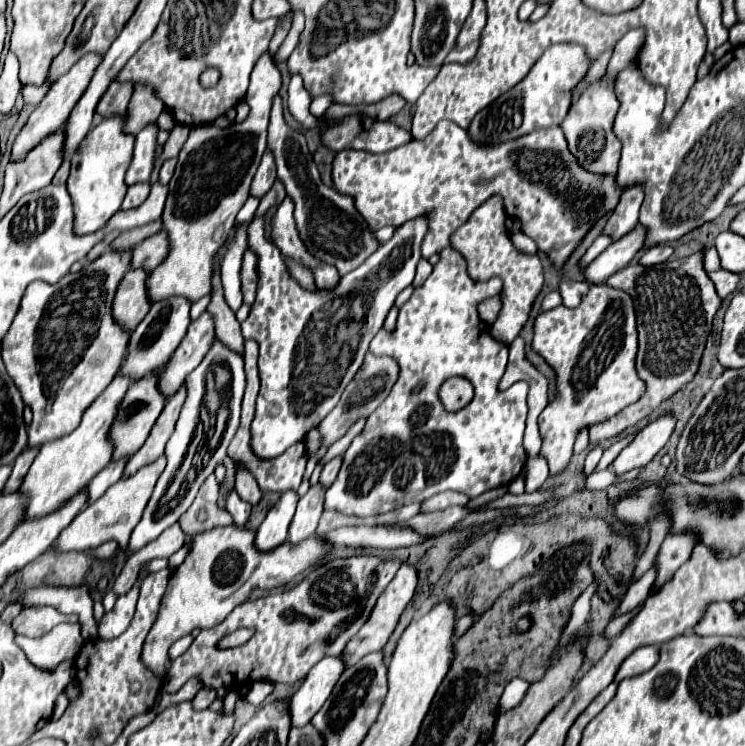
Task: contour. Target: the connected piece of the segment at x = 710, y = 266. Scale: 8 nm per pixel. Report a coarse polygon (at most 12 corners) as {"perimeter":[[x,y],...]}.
{"perimeter":[[713,245],[703,249],[703,269],[707,273],[721,269]]}

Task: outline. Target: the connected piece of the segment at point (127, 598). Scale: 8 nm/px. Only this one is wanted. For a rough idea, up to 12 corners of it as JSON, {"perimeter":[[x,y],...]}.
{"perimeter":[[139,581],[103,615],[99,637],[115,639],[129,627]]}

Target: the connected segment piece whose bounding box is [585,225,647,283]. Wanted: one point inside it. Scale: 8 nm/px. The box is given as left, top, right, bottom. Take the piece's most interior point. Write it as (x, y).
(616, 256)

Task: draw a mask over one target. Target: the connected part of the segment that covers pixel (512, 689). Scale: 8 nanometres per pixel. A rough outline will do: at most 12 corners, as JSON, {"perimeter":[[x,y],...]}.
{"perimeter":[[513,679],[501,695],[499,711],[517,707],[527,681]]}

